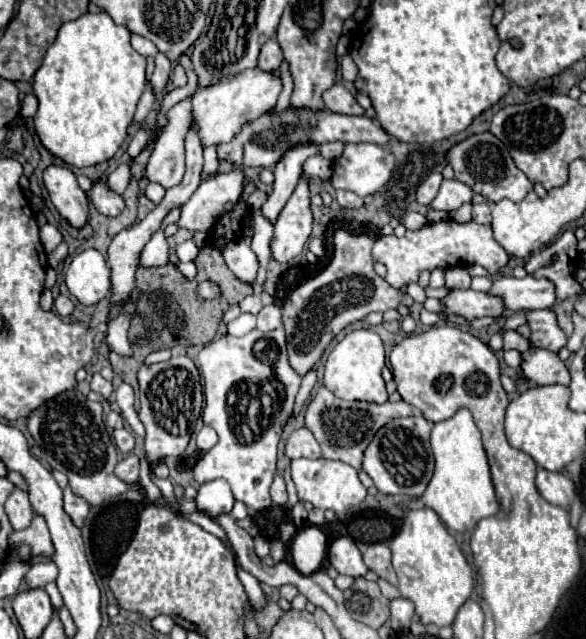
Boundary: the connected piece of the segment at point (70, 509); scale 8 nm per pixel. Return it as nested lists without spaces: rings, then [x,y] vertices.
[[[70,486],[64,488],[64,510],[68,512],[68,516],[72,518],[72,522],[76,526],[82,526],[82,520],[86,518],[88,510],[90,510],[90,504],[82,498],[82,496],[76,496]]]

